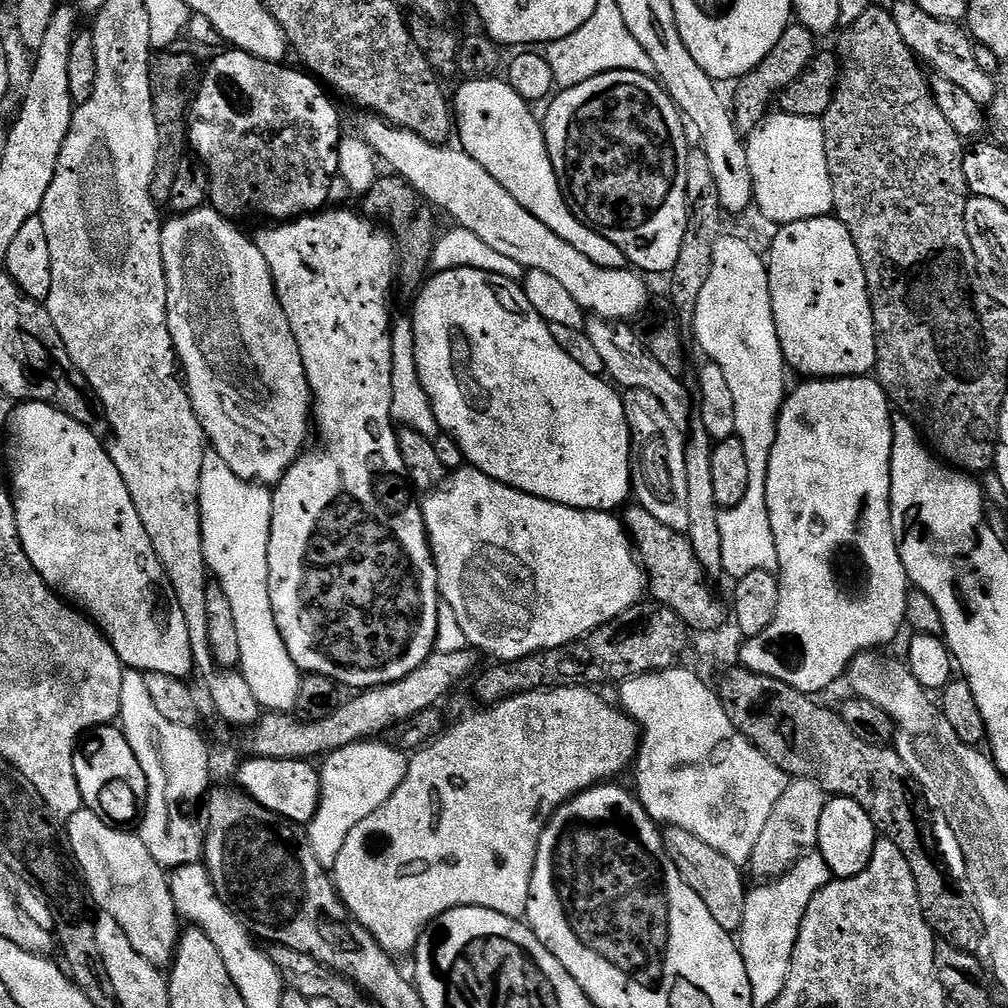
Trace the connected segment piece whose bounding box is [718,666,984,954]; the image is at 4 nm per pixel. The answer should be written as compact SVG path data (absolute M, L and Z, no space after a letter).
M743 666L729 667L723 674L724 681L718 687L720 701L724 704L726 714L730 722L738 729L746 739L753 744L774 766L778 766L790 778L798 780L813 780L818 782L818 786L823 788L825 793L833 797L844 797L853 799L862 806L866 814L873 820L873 826L883 839L894 842L898 850L910 862L910 870L916 879L918 886L918 898L924 911L924 916L928 919L928 924L933 932L943 943L954 946L963 952L973 954L981 951L984 942L984 927L982 926L982 914L978 914L975 903L967 895L955 892L948 885L948 880L944 877L942 869L936 865L934 857L928 853L928 847L932 844L932 836L928 833L928 815L930 809L924 799L918 782L910 774L906 762L897 754L895 747L881 746L862 742L846 726L846 722L840 717L839 711L828 708L819 708L815 704L811 695L794 690L781 680L775 680L769 676L763 676L757 672L751 672Z

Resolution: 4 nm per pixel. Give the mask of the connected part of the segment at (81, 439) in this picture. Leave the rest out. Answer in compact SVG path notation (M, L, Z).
M20 402L13 408L16 409L13 410L12 417L8 420L9 474L7 473L7 475L10 477L12 505L16 511L18 534L22 546L26 550L26 558L30 558L34 570L38 570L40 577L48 583L48 587L53 592L75 605L107 636L125 669L145 674L156 672L174 678L187 679L188 674L193 673L195 664L193 662L193 648L190 646L189 631L186 629L186 614L182 614L182 606L178 606L178 598L174 594L172 584L164 573L162 562L150 542L150 534L146 534L146 526L142 526L142 518L138 518L134 498L130 498L130 490L126 486L126 482L122 482L122 474L118 474L118 466L114 466L112 457L108 455L108 449L102 443L101 437L96 436L91 428L74 422L74 418L62 414L57 408L50 407L49 404Z

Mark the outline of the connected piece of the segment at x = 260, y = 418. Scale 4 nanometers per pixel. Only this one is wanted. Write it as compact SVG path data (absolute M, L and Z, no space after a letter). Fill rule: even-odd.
M203 206L194 211L190 211L186 214L173 215L172 220L168 219L163 223L161 227L162 232L162 256L163 266L167 274L167 324L170 330L171 340L174 342L176 358L180 362L182 369L182 379L188 390L188 397L190 402L194 406L194 414L198 414L198 422L202 426L207 443L211 445L214 451L220 455L226 462L226 466L230 466L230 470L234 470L234 474L238 474L238 478L243 480L251 480L255 483L265 486L275 486L280 483L280 480L288 473L288 468L296 460L300 459L302 453L305 451L306 445L304 443L308 440L308 428L310 432L310 413L312 412L312 391L308 385L308 379L306 378L306 370L304 369L304 363L302 362L302 354L298 350L298 342L294 338L294 330L290 330L290 322L286 322L286 314L282 310L282 306L278 302L278 294L276 293L276 287L274 286L272 271L269 268L269 263L266 262L265 256L260 250L258 250L255 241L244 233L240 232L239 228L233 221L226 219L220 212L210 206Z

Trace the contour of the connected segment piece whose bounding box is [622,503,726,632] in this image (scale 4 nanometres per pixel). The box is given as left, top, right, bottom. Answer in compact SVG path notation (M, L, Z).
M637 503L623 509L622 523L632 537L638 559L646 573L647 591L656 604L674 610L688 628L696 632L714 630L726 623L724 604L712 593L712 588L708 585L710 577L702 562L698 562L698 554L694 552L694 546L685 533L670 530L670 526L662 526L662 522L658 522L658 518L650 514L650 510Z

